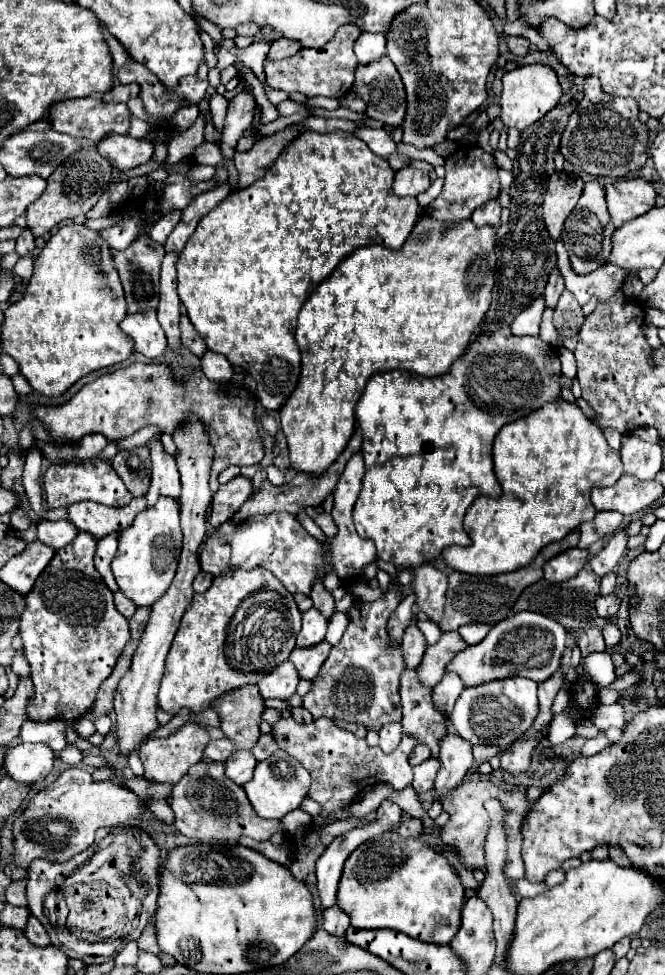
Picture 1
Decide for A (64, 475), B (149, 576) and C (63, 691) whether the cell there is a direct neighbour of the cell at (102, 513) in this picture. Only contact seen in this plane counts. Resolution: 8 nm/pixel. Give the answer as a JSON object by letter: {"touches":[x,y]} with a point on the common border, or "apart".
{"A":{"touches":[101,503]},"B":{"touches":[132,520]},"C":{"touches":[89,534]}}

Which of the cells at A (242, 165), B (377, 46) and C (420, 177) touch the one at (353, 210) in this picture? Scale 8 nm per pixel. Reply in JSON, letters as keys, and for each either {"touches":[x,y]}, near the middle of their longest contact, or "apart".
{"A":{"touches":[268,168]},"B":"apart","C":{"touches":[397,193]}}

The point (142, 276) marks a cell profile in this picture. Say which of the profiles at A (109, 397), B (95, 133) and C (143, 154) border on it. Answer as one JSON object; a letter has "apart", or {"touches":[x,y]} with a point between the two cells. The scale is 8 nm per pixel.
{"A":"apart","B":"apart","C":"apart"}

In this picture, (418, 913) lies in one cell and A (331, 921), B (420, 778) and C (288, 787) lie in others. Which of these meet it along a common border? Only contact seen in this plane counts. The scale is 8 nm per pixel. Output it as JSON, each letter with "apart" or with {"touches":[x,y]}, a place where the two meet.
{"A":{"touches":[345,912]},"B":"apart","C":"apart"}

